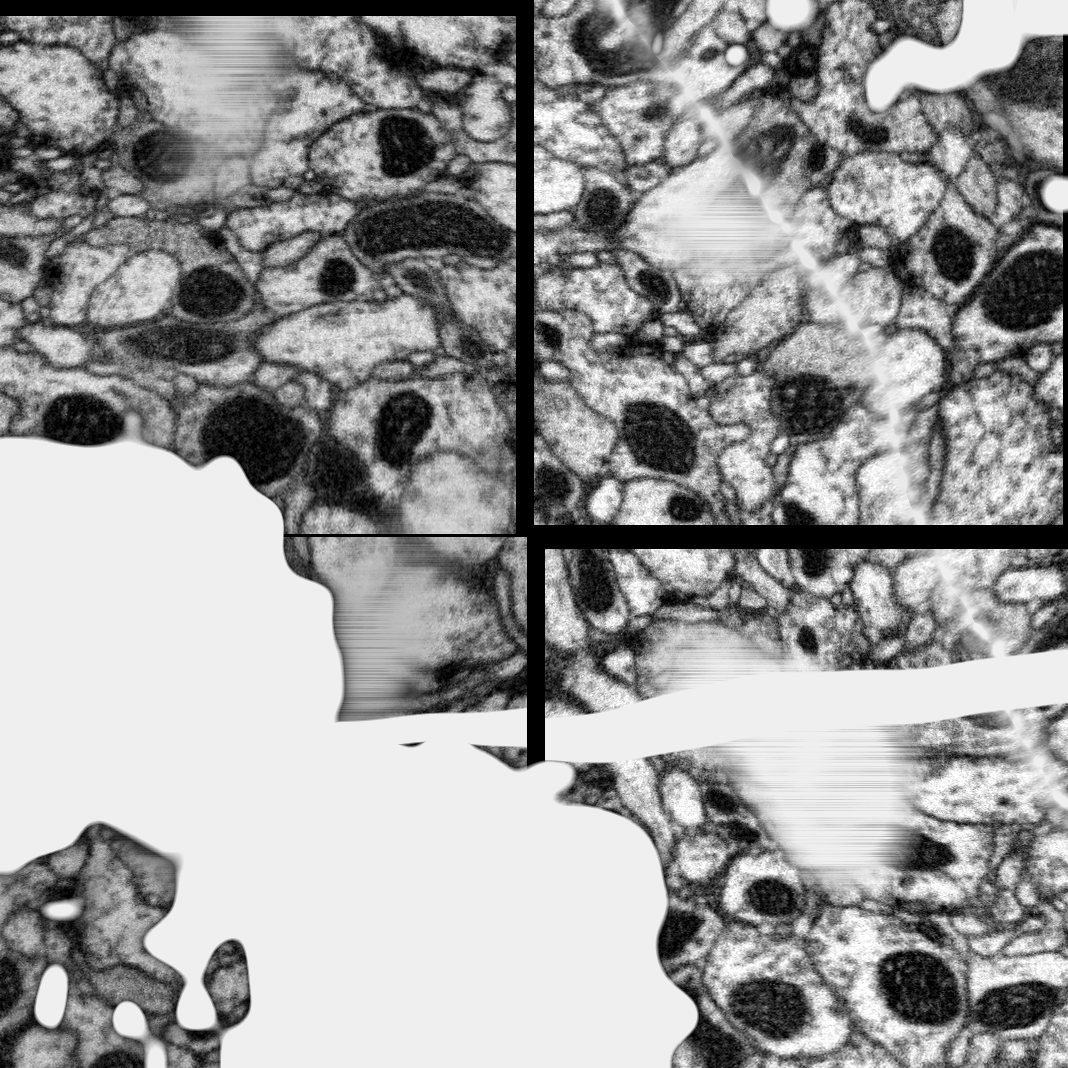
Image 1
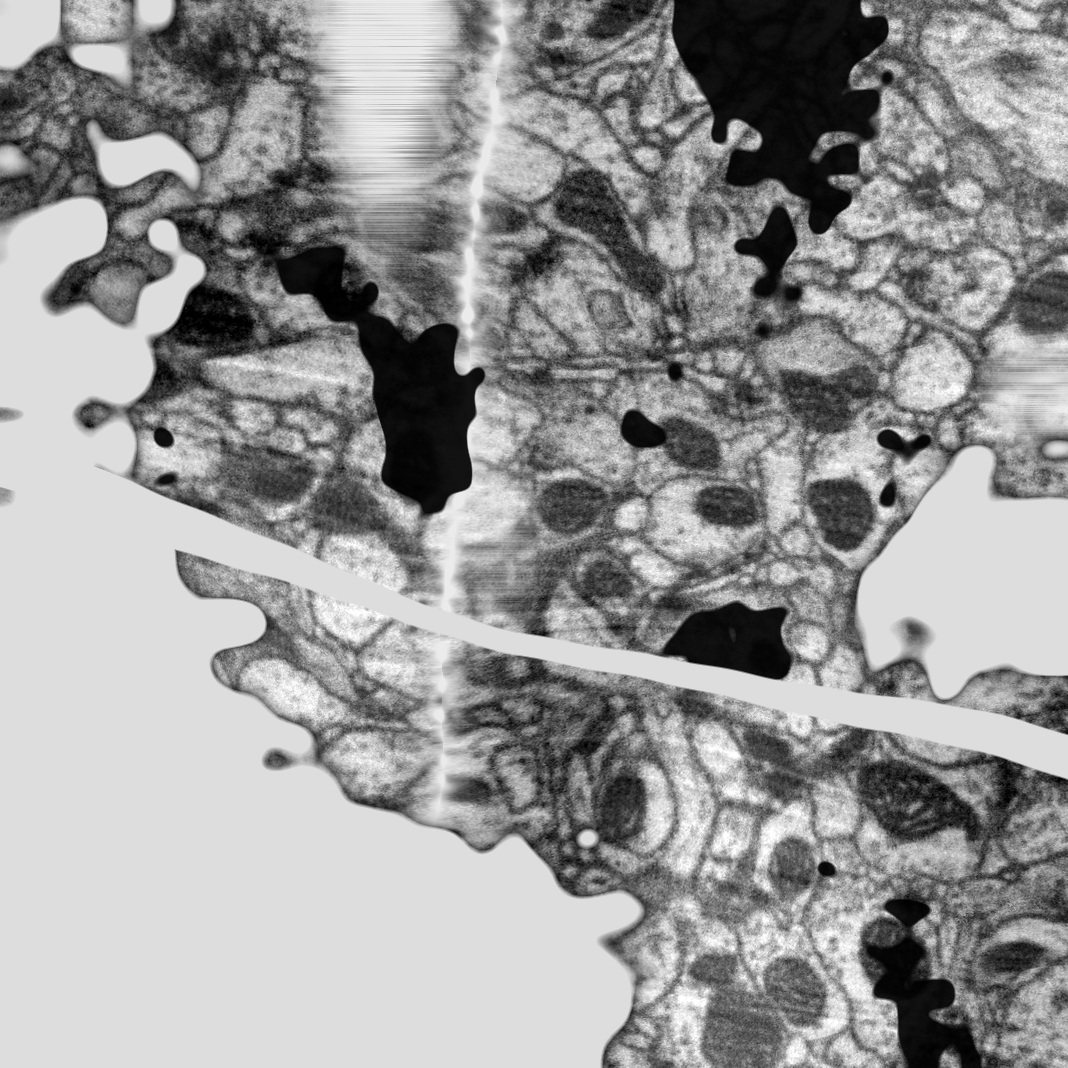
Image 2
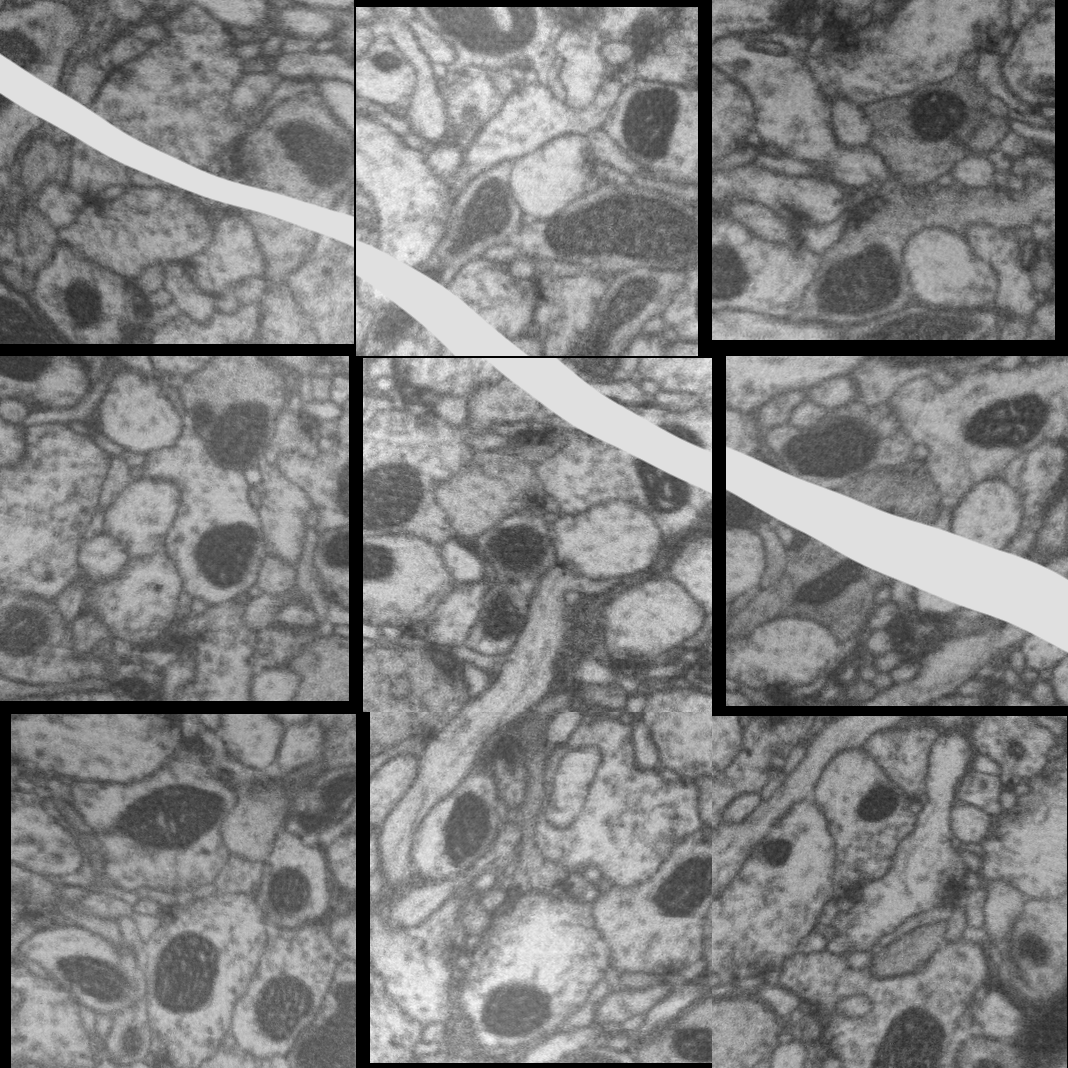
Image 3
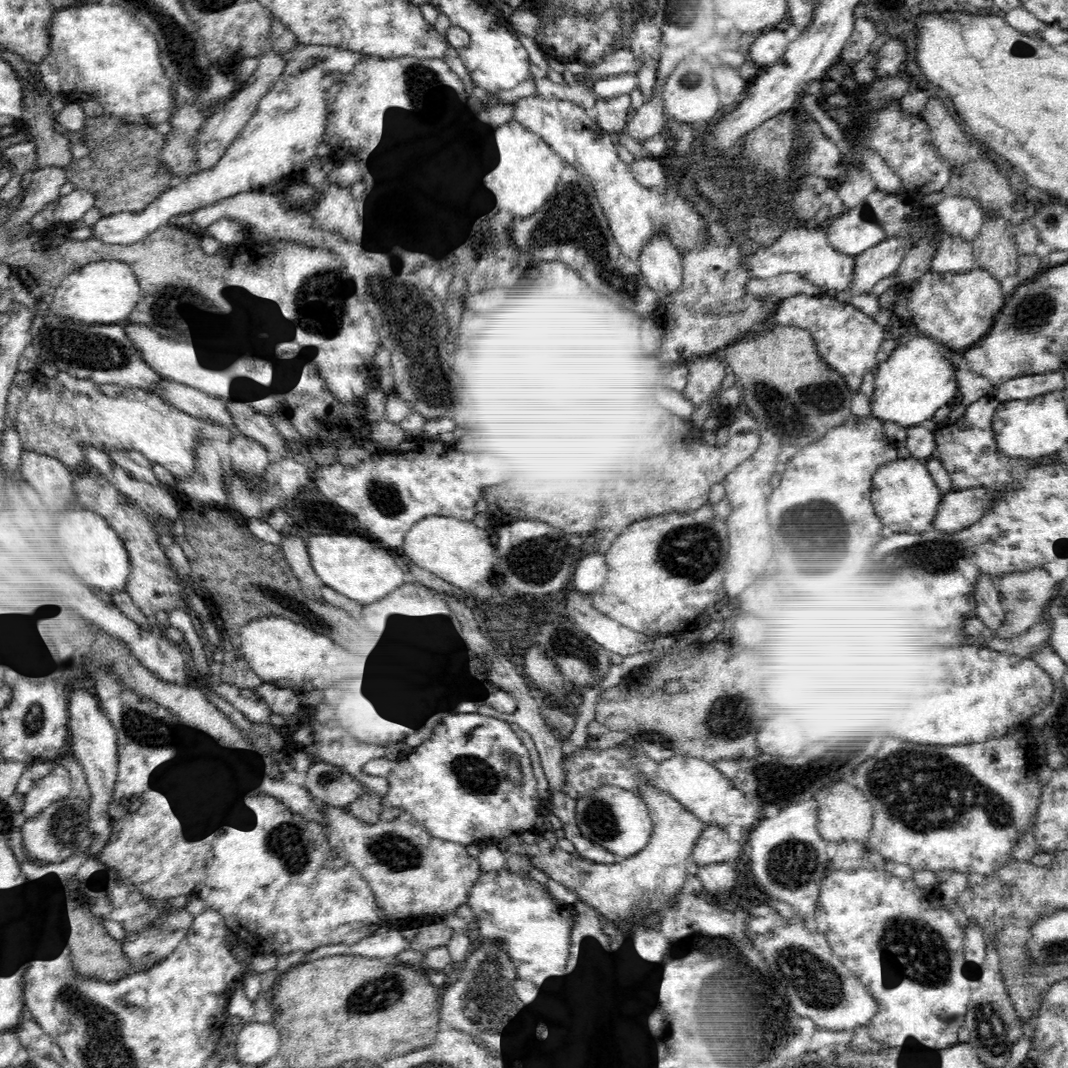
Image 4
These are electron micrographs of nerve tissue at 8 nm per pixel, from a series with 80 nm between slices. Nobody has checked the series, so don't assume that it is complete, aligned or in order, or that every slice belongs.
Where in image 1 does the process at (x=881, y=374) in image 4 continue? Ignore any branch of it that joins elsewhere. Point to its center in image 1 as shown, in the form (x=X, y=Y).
(x=908, y=366)

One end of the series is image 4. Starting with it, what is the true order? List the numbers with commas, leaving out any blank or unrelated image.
4, 2, 3, 1

